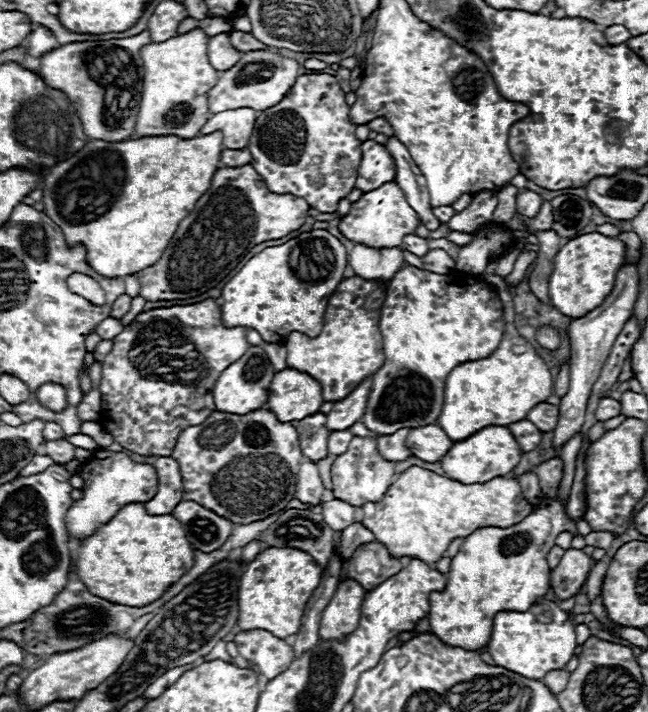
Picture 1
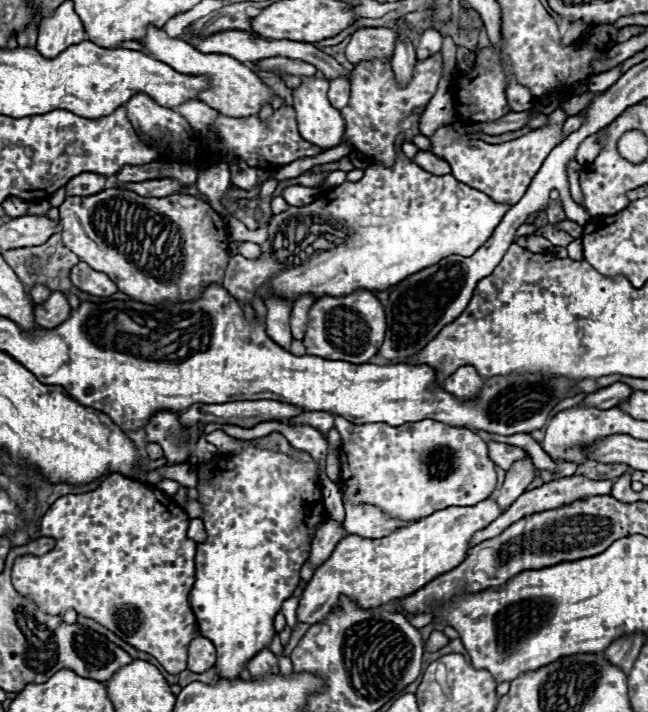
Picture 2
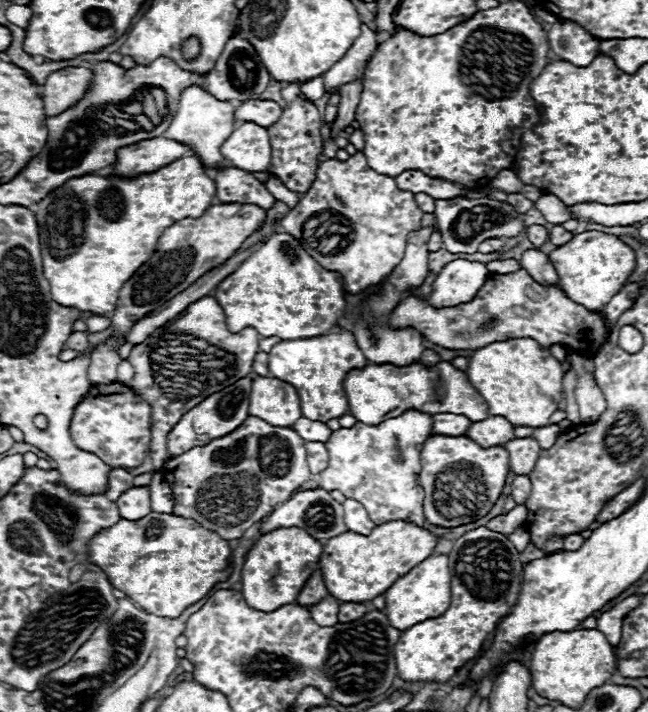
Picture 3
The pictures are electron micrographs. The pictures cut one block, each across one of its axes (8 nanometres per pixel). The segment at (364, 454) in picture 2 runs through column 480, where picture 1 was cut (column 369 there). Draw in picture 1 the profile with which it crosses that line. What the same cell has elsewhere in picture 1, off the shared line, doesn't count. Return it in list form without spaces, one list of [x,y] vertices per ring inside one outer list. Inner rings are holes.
[[[354,438],[348,446],[348,452],[344,456],[338,456],[332,466],[332,482],[334,482],[334,496],[340,496],[340,500],[348,500],[352,506],[364,506],[366,502],[382,500],[384,492],[388,490],[388,484],[394,480],[394,464],[390,460],[380,458],[376,452],[376,440],[372,438]]]

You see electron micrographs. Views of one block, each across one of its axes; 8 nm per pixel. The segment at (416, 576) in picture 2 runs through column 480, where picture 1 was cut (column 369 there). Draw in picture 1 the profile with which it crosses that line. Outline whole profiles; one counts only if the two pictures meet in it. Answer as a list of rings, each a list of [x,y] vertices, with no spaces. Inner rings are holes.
[[[412,466],[390,484],[380,502],[368,502],[362,510],[362,524],[376,532],[376,542],[382,542],[392,556],[410,556],[436,564],[454,538],[466,538],[482,526],[514,526],[532,514],[534,504],[524,498],[518,478],[498,476],[484,484],[462,484]]]

